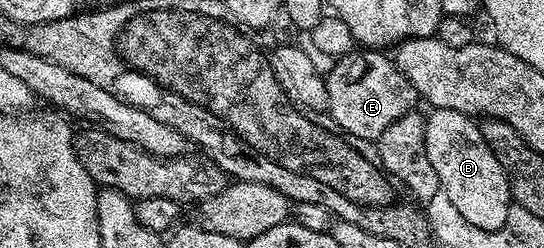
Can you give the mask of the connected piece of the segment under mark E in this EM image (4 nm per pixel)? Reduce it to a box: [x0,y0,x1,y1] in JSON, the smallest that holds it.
[325,48,419,140]

